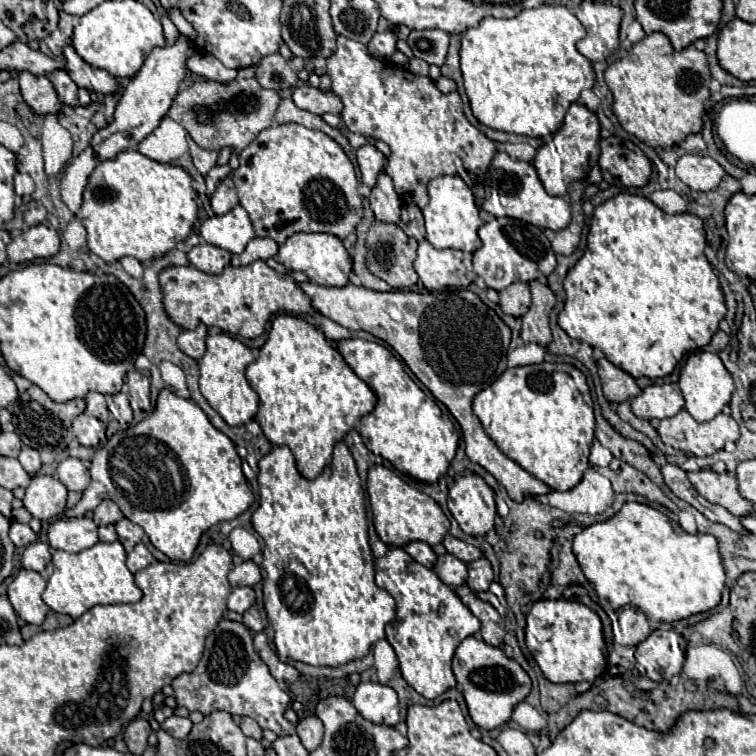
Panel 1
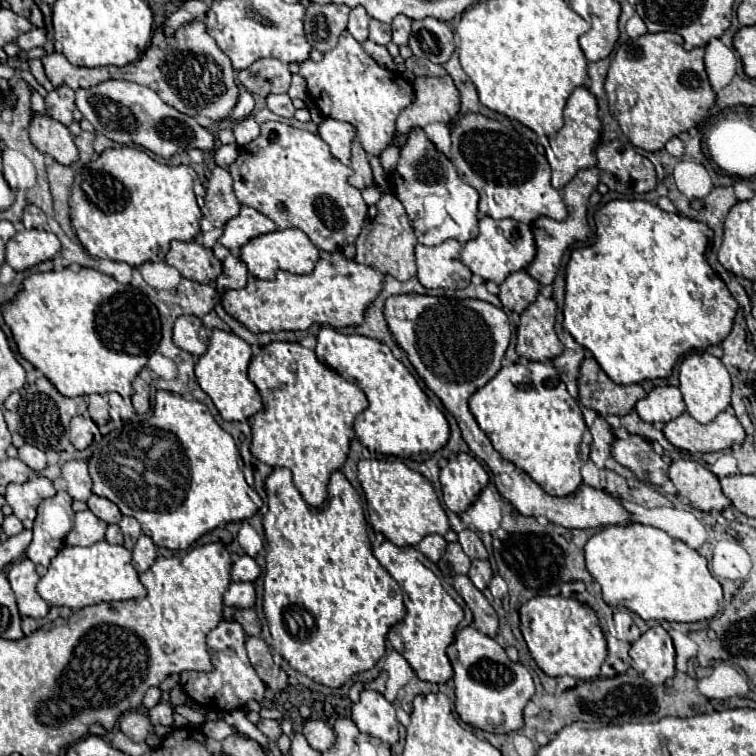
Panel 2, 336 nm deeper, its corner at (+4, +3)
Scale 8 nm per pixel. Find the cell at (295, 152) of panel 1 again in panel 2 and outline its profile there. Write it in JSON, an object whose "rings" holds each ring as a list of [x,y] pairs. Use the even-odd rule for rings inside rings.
{"rings":[[[266,121],[260,125],[260,137],[240,149],[238,159],[230,165],[230,175],[242,205],[264,213],[278,229],[302,229],[326,253],[340,251],[360,235],[368,207],[360,191],[348,183],[352,169],[330,153],[320,135]]]}

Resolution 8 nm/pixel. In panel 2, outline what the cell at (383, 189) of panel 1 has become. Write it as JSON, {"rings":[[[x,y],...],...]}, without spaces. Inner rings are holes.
{"rings":[[[358,141],[352,143],[352,171],[354,175],[348,179],[350,185],[354,185],[360,191],[366,187],[374,187],[374,177],[372,177],[372,169],[368,163],[368,155],[364,153]]]}

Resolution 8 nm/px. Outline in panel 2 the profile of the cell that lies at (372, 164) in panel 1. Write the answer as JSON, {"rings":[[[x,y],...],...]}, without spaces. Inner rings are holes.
{"rings":[[[326,119],[320,125],[318,135],[328,143],[328,147],[336,159],[340,159],[344,165],[350,165],[350,145],[356,139],[356,129],[350,123]]]}

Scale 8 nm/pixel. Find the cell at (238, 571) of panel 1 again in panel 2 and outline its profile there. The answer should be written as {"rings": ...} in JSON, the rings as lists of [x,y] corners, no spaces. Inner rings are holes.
{"rings":[[[242,555],[232,565],[232,581],[256,581],[258,575],[260,575],[258,563],[248,555]]]}

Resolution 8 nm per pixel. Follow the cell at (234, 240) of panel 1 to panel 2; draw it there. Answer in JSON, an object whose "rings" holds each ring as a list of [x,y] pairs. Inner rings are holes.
{"rings":[[[242,207],[240,213],[230,219],[224,225],[224,233],[218,239],[218,243],[222,243],[226,249],[230,249],[232,253],[240,253],[240,249],[254,237],[260,237],[264,233],[276,231],[278,227],[262,213],[258,213],[252,207]]]}

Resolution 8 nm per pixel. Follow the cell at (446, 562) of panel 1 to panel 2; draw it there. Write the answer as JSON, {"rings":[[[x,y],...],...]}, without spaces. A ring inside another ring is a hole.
{"rings":[[[448,543],[446,553],[438,561],[438,569],[446,579],[456,577],[456,575],[466,575],[470,569],[470,559],[468,555],[460,549],[460,543]]]}

